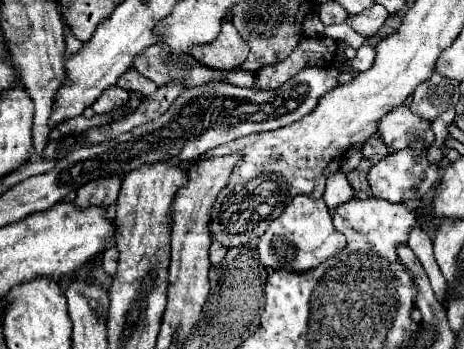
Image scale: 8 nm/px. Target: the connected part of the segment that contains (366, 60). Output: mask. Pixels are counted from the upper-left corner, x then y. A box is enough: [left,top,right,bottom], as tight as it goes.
[339,44,375,72]

